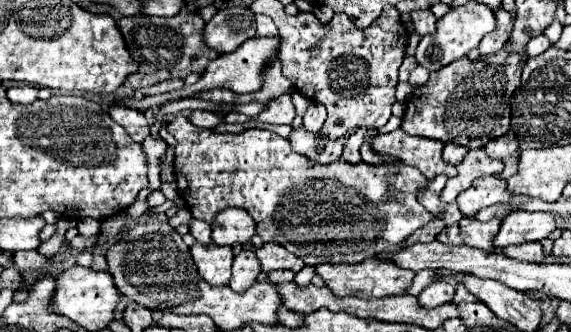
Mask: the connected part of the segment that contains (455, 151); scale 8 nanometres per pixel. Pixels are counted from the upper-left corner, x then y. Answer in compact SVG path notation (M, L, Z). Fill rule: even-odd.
M448 142L446 146L444 146L444 152L442 152L442 156L444 156L444 160L446 162L450 162L450 164L458 164L462 158L464 158L464 154L468 152L468 148L466 146L456 146L456 144L452 144L452 142Z

